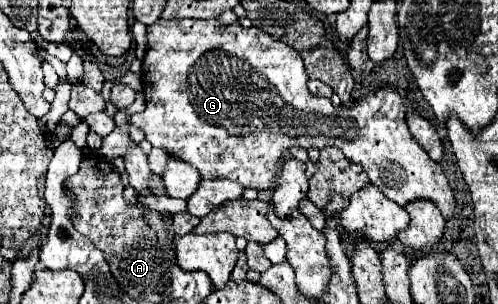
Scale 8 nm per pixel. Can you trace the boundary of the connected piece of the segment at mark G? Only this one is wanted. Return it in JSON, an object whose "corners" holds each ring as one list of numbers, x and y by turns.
{"corners":[[158,19,156,23,148,25,148,51,146,51,146,57,142,61,142,85,144,85,144,97,146,97,146,109,142,113,134,113,132,115,132,125,142,129,146,133,146,141,152,143,152,147,160,147,164,149,168,155,176,157,176,159,182,159,186,163,190,163,192,167,196,167,202,175,202,179,228,179,228,181,236,181,244,187,252,187,252,189,272,189,274,187,274,181,272,175,278,171,280,167,280,161,282,157,288,153,290,147,304,147,304,149,310,149,310,147,316,147,316,149,324,149,324,147,338,147,348,159,352,159,354,163,362,165,364,171,368,173,372,185,376,185,388,199,396,201,398,205,406,205,410,201,416,201,416,199,426,199,426,201,432,201,436,203,436,207,442,211,442,215,446,219,450,219,454,213,456,213,456,201,454,201,454,191,446,179,446,175,442,173,442,167,432,161,428,157,428,153,414,141,414,137,410,135,408,127,406,127,406,107,400,99,400,95,394,91,394,87,384,87,384,89,378,89,376,93,368,95,366,99,362,99,360,103,352,105,352,107,334,107,330,103,330,99,326,97,316,97,308,91,306,87,308,83,308,75,306,75,306,69,304,69,304,63,300,59,300,55,296,53,294,47,290,47,288,43,282,43,278,39,274,39,272,35,264,33,262,29,258,27,242,27,242,25,228,25,228,27,222,27,218,25,218,21,210,19,210,21,202,21,202,19,172,19,172,21,166,21,166,19]]}

